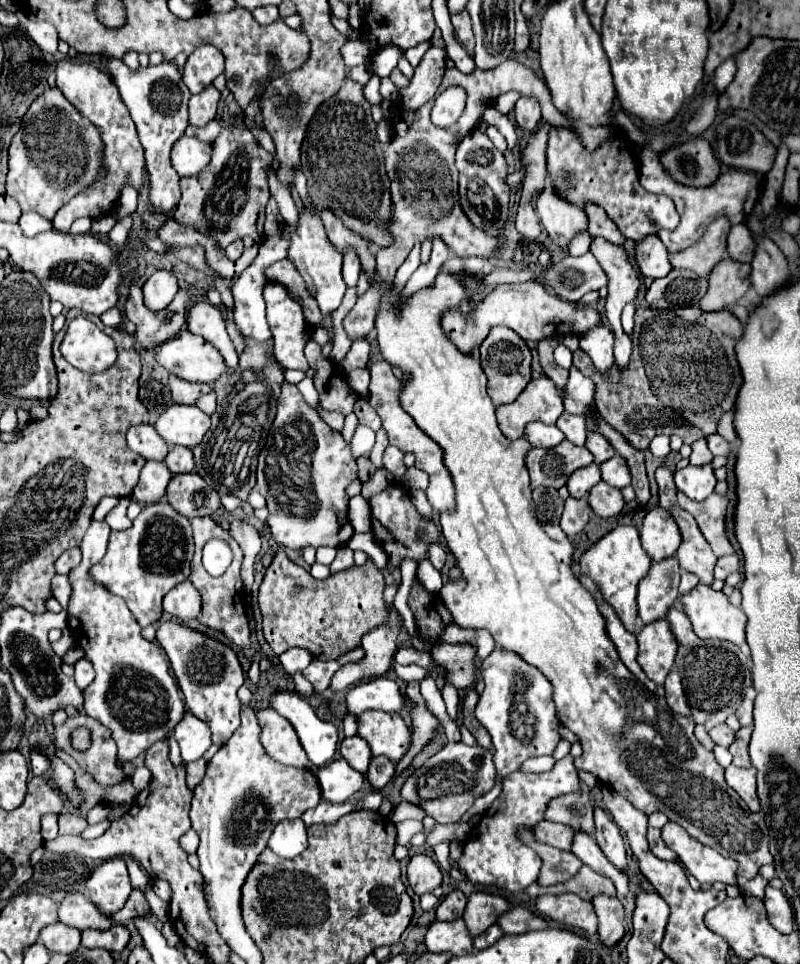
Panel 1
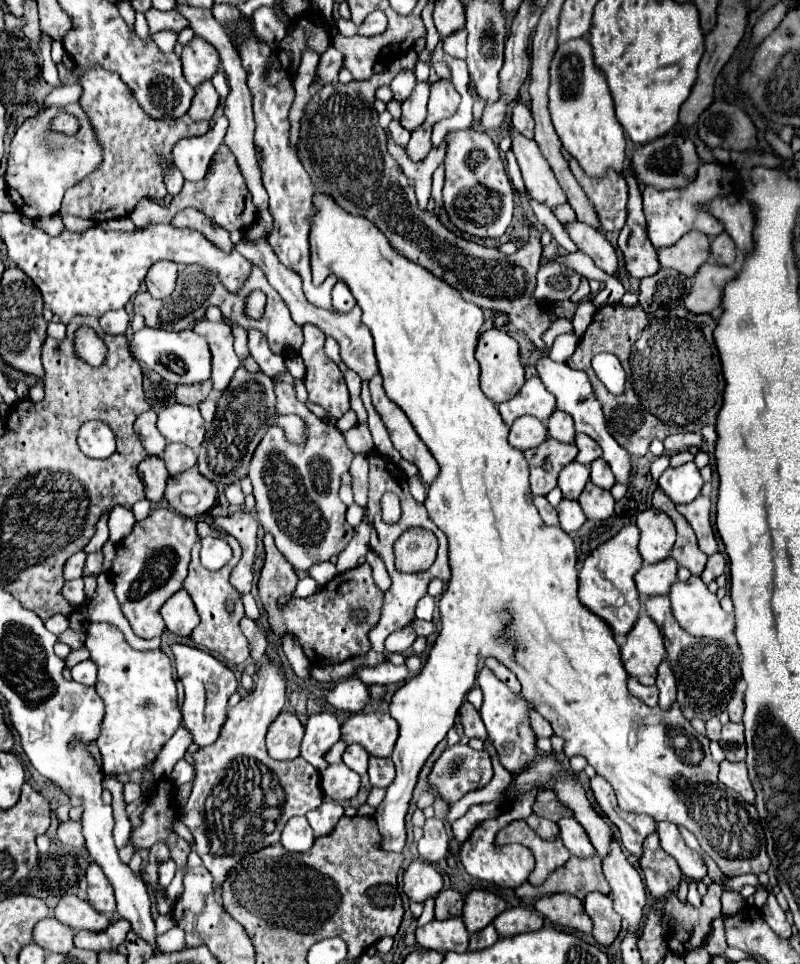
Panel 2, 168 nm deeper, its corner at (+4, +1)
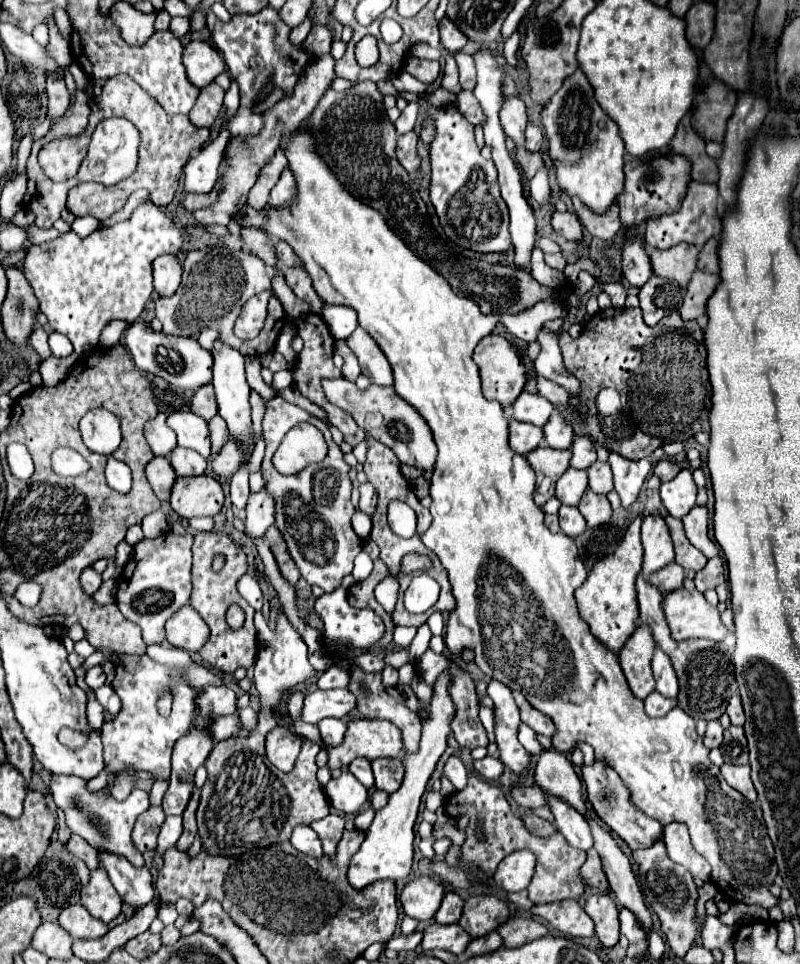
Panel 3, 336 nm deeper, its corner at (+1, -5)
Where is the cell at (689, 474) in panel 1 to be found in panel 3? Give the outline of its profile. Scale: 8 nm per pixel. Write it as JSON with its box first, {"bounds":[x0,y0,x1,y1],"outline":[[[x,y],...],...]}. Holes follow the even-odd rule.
{"bounds":[659,468,697,518],"outline":[[[683,468],[671,482],[661,484],[659,488],[661,502],[673,518],[683,518],[695,506],[697,486],[693,482],[691,470]]]}

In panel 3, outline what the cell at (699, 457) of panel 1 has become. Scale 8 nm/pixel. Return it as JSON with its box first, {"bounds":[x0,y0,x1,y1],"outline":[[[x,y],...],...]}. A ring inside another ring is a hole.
{"bounds":[653,460,681,482],"outline":[[[659,460],[657,464],[655,464],[655,468],[653,468],[653,474],[661,480],[661,482],[669,482],[669,480],[673,480],[675,476],[677,476],[677,472],[679,472],[681,468],[673,462],[673,460]]]}

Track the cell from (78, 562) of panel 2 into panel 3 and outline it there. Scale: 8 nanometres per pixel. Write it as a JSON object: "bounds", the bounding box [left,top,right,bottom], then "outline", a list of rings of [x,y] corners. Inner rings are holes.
{"bounds":[81,568,101,594],"outline":[[[87,568],[87,570],[83,570],[83,574],[81,574],[81,586],[83,586],[83,590],[87,592],[87,594],[95,594],[97,590],[99,590],[99,586],[101,586],[101,574],[97,574],[93,568]]]}

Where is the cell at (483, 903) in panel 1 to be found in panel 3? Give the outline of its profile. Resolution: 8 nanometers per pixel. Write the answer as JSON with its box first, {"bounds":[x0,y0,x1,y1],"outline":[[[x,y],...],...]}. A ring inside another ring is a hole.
{"bounds":[459,896,509,936],"outline":[[[471,896],[465,902],[463,916],[459,918],[461,928],[471,936],[487,936],[497,930],[509,918],[509,908],[495,896]]]}

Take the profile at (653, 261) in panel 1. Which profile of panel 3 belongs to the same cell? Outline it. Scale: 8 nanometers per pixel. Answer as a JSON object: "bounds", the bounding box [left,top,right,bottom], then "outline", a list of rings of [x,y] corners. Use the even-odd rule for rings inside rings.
{"bounds":[623,238,651,288],"outline":[[[629,238],[623,250],[623,276],[635,288],[641,288],[651,278],[651,262],[645,254],[643,242],[637,238]]]}

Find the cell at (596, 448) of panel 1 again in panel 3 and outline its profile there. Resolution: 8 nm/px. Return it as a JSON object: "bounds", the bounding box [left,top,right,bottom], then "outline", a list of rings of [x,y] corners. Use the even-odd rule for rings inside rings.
{"bounds":[571,438,597,470],"outline":[[[575,438],[573,446],[571,446],[571,452],[573,452],[573,458],[571,458],[573,468],[587,470],[597,460],[595,446],[593,446],[593,442],[589,438]]]}

